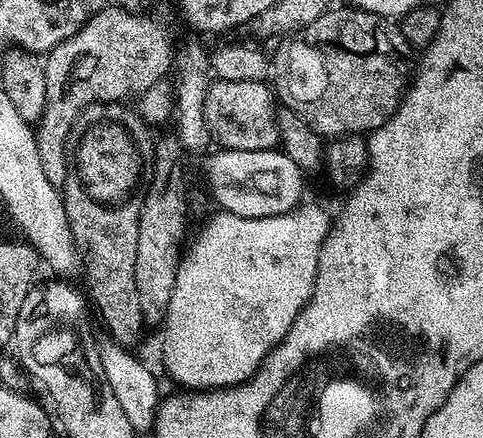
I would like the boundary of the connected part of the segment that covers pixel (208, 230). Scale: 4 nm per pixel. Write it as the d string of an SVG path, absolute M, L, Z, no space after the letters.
M299 203L295 209L288 210L284 215L272 215L260 219L218 211L215 212L215 217L199 231L198 238L194 242L192 242L193 240L189 242L182 260L178 262L176 287L172 287L172 299L168 303L164 328L161 330L161 332L163 331L162 365L166 368L166 373L172 380L179 381L182 384L179 386L190 391L205 391L207 389L241 385L243 382L250 380L251 375L258 369L260 362L266 358L266 354L278 345L288 328L292 327L299 311L310 302L310 296L316 283L316 267L318 266L320 247L328 235L332 217L331 214L326 214L320 206L306 204Z

